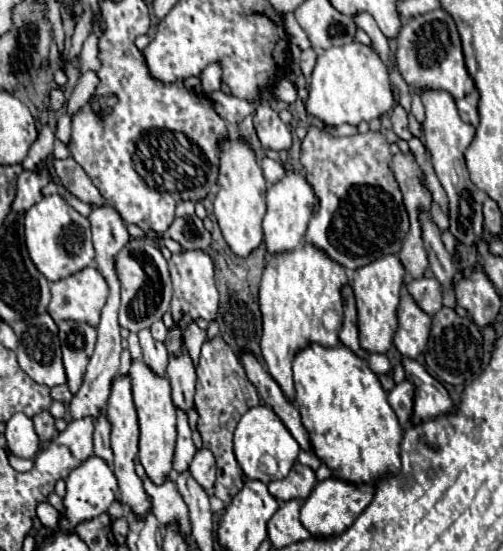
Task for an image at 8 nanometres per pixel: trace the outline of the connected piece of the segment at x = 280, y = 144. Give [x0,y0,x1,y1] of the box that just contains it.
[255,104,291,152]

